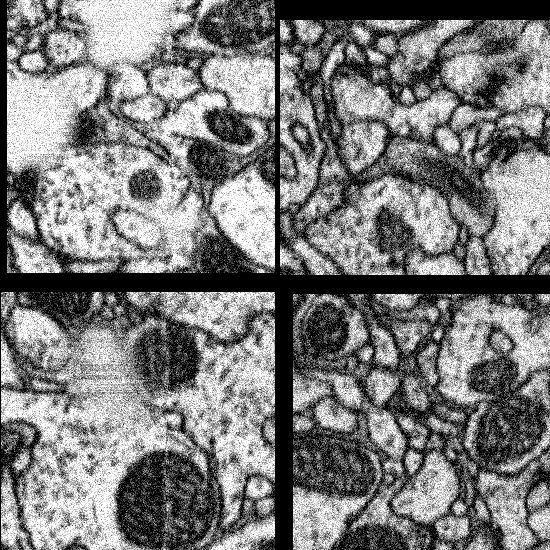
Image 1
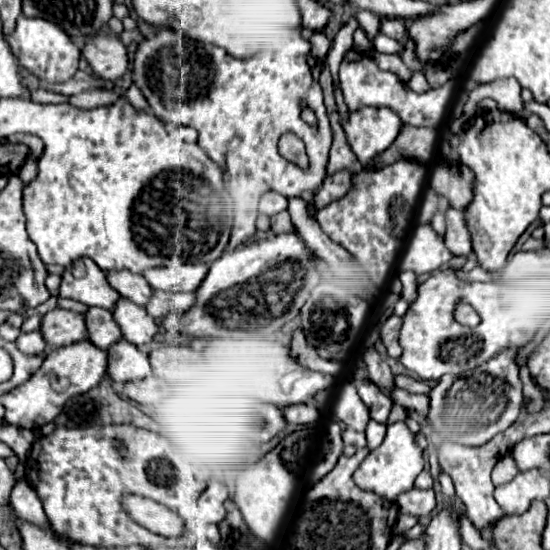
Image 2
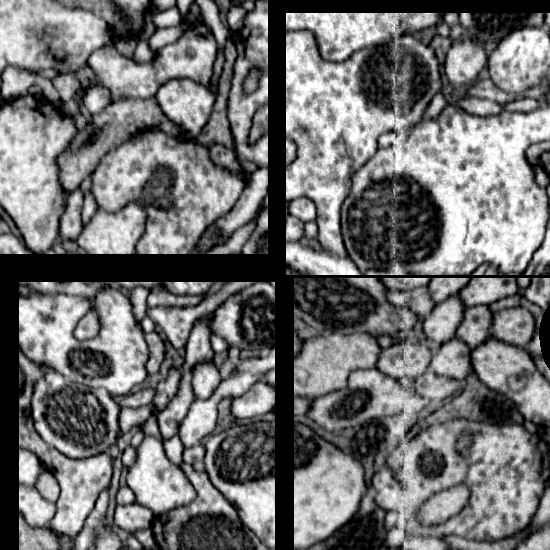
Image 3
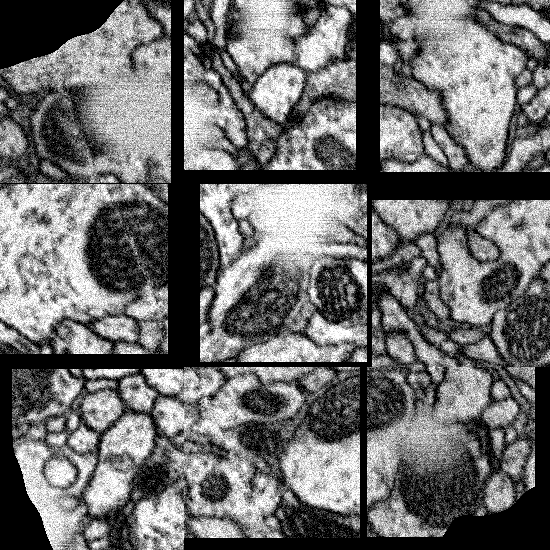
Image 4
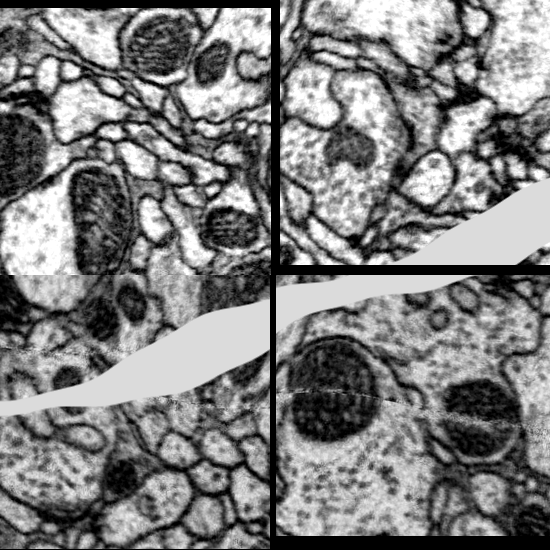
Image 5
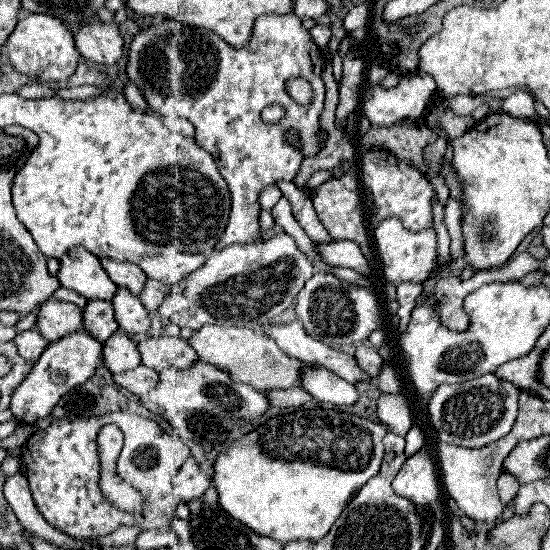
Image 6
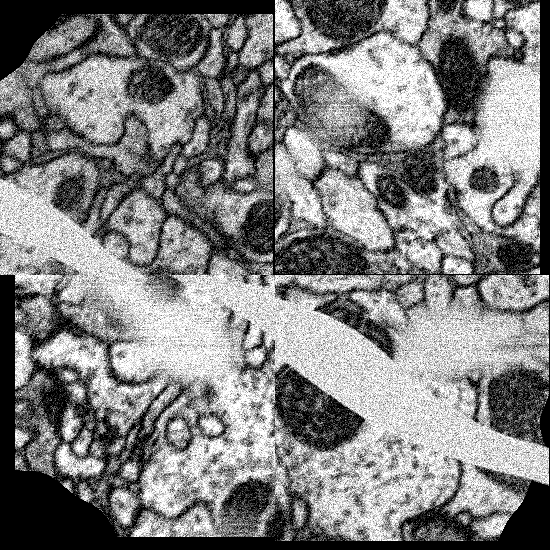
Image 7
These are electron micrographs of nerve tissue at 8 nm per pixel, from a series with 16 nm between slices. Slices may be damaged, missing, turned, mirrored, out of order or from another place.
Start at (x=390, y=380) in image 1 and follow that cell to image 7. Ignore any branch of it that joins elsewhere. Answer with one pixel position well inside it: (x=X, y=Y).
(x=260, y=137)

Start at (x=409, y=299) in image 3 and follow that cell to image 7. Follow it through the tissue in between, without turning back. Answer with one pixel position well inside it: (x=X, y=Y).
(x=409, y=292)

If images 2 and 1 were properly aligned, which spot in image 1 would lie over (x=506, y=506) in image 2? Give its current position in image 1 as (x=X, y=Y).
(x=540, y=532)

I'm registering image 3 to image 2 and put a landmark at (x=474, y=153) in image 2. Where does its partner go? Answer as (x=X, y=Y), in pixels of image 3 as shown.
(x=52, y=139)

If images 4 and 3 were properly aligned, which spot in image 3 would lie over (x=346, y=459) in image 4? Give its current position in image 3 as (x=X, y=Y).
(x=300, y=489)

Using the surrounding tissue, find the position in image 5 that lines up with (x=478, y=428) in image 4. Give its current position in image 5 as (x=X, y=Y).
(x=40, y=100)

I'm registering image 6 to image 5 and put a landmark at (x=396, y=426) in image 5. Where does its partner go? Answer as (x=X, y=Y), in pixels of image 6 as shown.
(x=151, y=142)

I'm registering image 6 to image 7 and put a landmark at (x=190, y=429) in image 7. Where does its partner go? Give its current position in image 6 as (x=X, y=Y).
(x=289, y=98)

